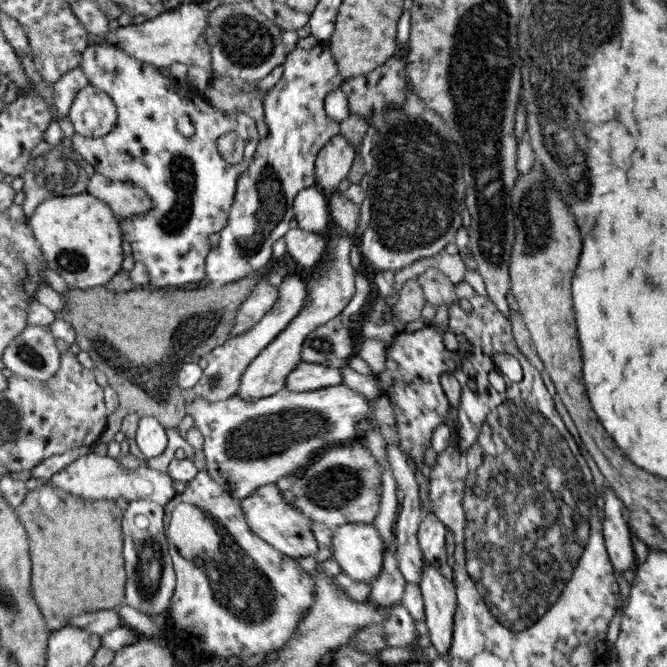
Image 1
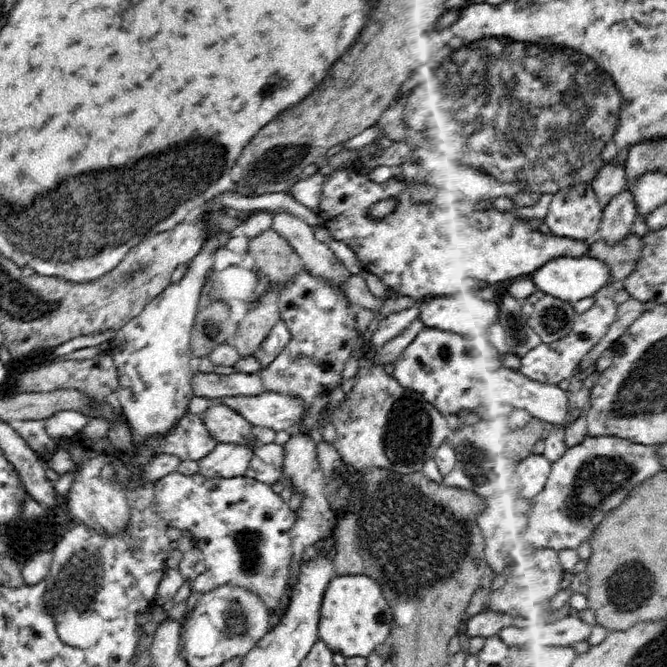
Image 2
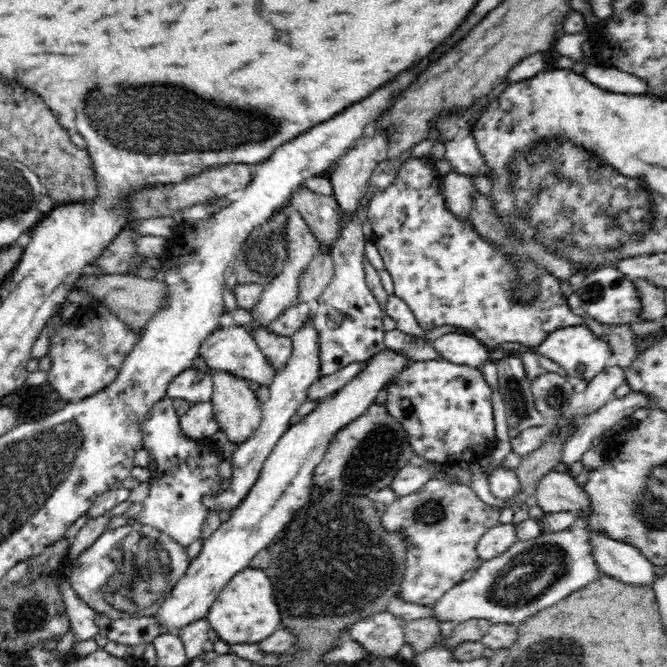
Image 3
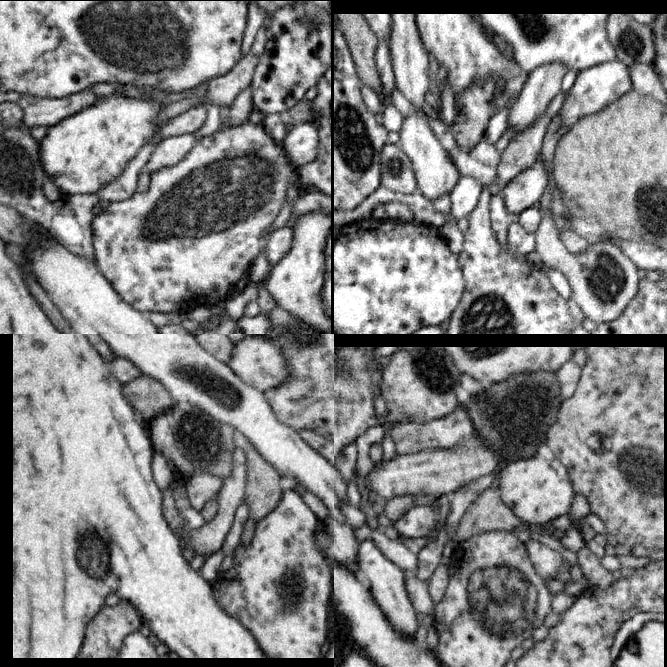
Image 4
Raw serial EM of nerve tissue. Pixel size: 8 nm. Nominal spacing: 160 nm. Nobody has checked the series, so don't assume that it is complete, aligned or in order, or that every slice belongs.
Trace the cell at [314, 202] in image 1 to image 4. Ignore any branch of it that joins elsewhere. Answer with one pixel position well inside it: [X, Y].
[385, 585]

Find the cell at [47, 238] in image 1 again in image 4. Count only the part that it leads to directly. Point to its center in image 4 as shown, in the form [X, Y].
[536, 489]

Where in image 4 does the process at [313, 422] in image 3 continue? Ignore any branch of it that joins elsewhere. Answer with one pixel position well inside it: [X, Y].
[294, 282]

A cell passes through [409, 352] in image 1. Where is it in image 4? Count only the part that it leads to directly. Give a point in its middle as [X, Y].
[197, 228]

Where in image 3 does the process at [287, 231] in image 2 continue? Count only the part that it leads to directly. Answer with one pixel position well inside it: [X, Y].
[353, 177]

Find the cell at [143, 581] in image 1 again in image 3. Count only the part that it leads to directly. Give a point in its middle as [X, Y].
[534, 573]

